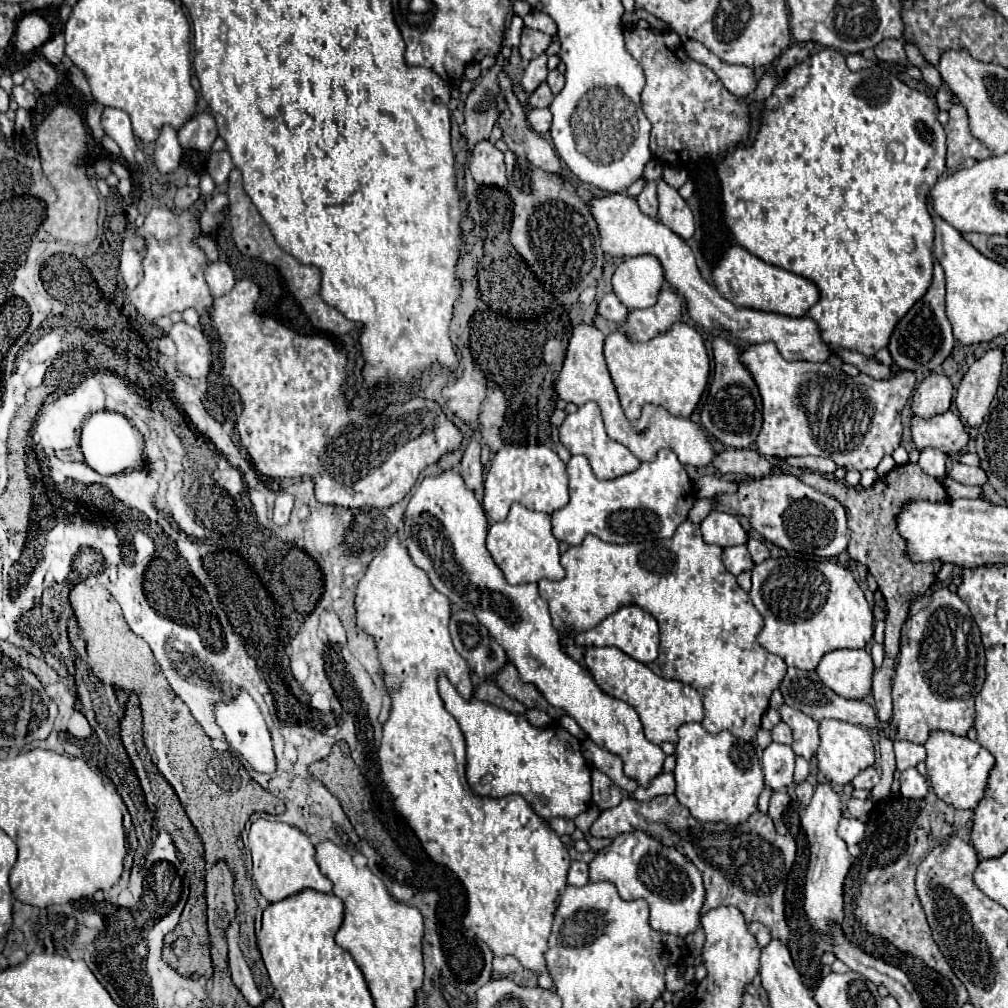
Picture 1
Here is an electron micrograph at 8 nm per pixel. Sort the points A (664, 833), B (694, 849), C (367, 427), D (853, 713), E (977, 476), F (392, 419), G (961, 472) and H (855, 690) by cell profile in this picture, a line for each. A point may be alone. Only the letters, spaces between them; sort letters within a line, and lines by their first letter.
A B
C F
D
E G
H

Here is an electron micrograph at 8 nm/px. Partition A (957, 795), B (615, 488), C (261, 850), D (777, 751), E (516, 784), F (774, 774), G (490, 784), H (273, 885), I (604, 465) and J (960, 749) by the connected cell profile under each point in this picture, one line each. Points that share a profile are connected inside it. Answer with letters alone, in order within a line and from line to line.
A J
B
C H
D F
E G
I

